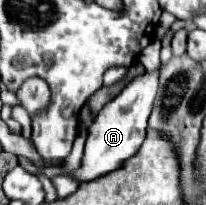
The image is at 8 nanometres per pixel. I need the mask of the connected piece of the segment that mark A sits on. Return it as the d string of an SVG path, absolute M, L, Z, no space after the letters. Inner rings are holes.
M160 68L153 72L145 72L144 75L136 77L132 83L128 83L120 95L116 95L110 103L104 105L104 109L98 113L94 123L88 129L86 149L82 157L82 165L76 171L64 171L54 169L54 175L66 175L72 177L78 185L86 181L94 181L102 175L108 175L122 167L126 159L130 159L138 147L142 145L142 139L146 137L146 123L152 111L152 103L156 97L156 89L159 87Z

